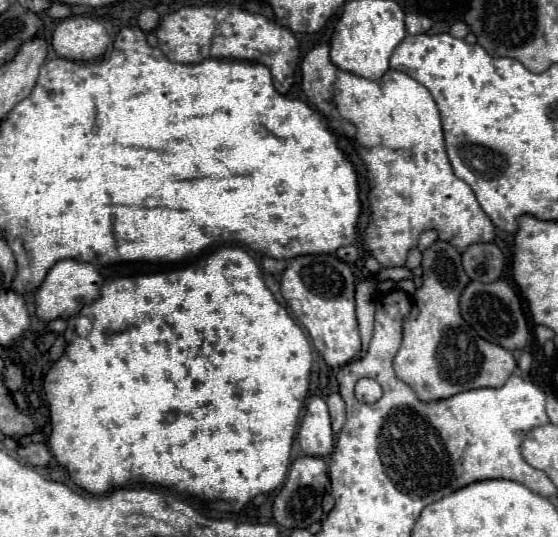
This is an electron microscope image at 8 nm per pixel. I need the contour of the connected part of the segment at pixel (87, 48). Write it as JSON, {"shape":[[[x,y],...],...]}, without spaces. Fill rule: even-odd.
{"shape":[[[67,17],[53,31],[53,49],[65,59],[93,61],[107,51],[107,45],[103,23],[91,17]]]}

